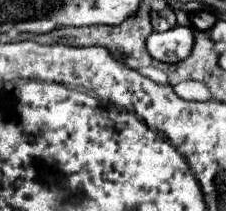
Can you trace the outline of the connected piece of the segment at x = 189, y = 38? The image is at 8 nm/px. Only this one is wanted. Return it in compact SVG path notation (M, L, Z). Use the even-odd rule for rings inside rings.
M175 27L165 33L151 33L147 39L147 51L153 59L163 63L177 63L191 55L195 45L191 27Z

